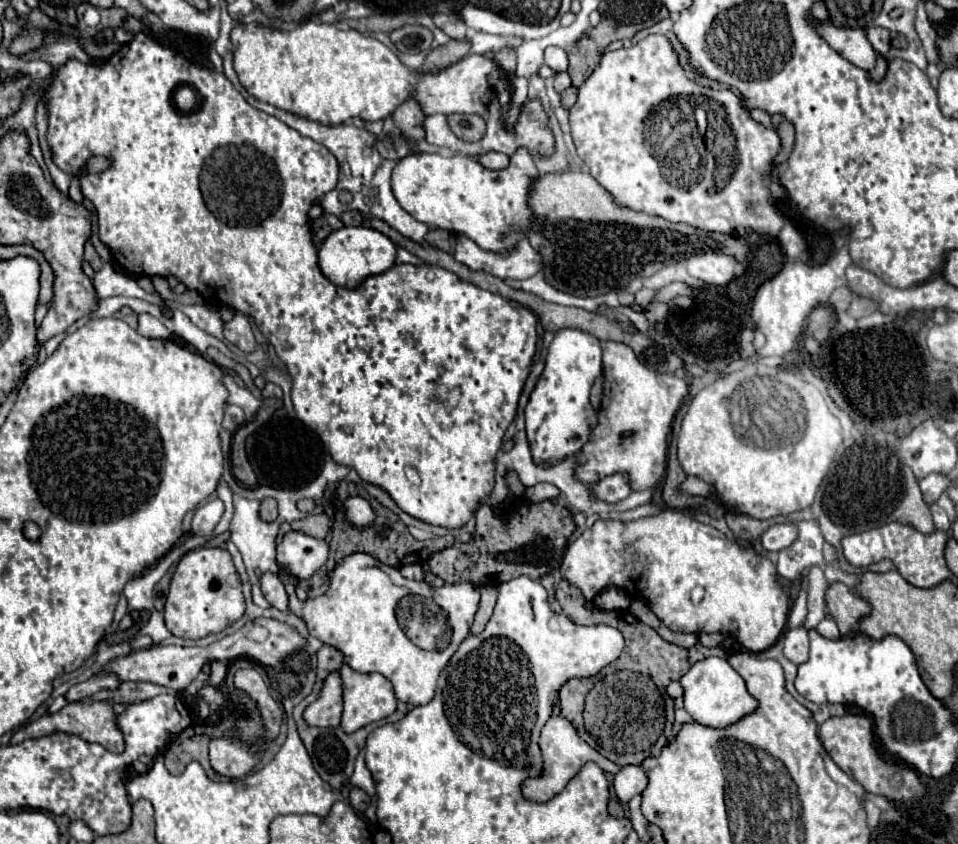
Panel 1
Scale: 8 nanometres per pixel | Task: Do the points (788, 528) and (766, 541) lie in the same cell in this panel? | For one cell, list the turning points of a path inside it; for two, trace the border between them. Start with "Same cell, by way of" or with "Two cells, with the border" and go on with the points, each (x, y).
Same cell, by way of (766, 538)

